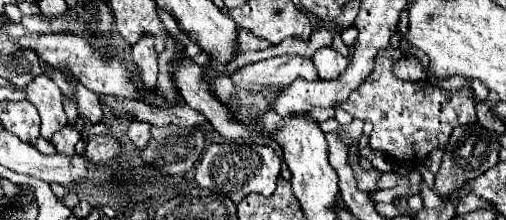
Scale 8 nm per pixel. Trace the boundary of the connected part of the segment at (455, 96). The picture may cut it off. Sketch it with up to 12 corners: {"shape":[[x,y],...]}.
{"shape":[[403,53],[339,107],[373,123],[371,147],[424,160],[477,121],[469,87],[401,81]]}

